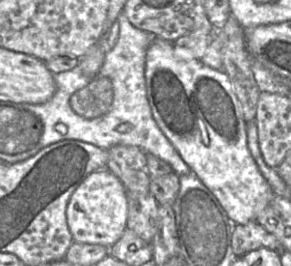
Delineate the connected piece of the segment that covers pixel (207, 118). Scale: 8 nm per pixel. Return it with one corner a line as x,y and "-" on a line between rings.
155,38
146,52
145,81
154,120
191,172
212,192
235,224
255,222
275,195
249,151
247,123
227,74
223,69
215,70
201,60
181,55
173,43

